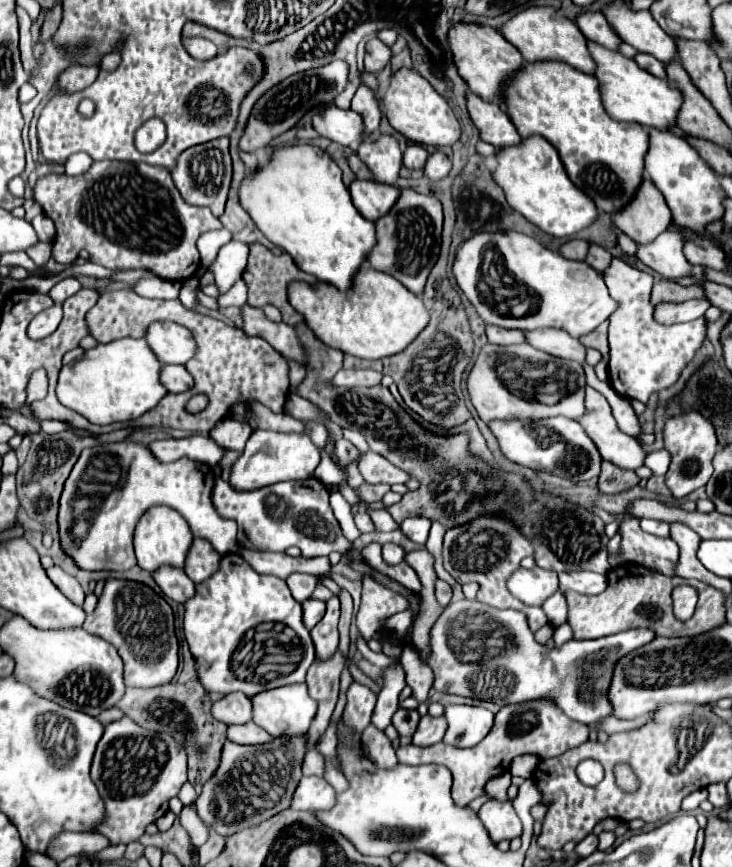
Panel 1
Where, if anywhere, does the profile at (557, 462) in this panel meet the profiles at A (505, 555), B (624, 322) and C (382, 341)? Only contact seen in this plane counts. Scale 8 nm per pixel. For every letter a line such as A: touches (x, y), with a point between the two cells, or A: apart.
A: apart
B: apart
C: apart

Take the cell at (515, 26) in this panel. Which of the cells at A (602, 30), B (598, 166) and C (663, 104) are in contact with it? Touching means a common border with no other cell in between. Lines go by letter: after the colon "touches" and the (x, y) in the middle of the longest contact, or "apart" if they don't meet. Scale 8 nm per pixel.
A: touches (580, 30)
B: touches (560, 61)
C: touches (590, 56)

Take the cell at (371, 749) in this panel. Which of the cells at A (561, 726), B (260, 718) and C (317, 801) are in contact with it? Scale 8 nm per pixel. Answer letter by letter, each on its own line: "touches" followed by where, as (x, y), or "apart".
A: touches (396, 756)
B: apart
C: apart

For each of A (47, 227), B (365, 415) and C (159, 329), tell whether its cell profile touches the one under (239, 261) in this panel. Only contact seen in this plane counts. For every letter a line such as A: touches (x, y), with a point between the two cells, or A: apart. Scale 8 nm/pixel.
A: apart
B: touches (246, 261)
C: apart

